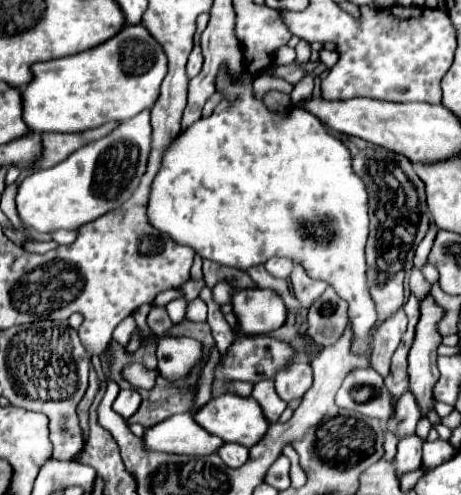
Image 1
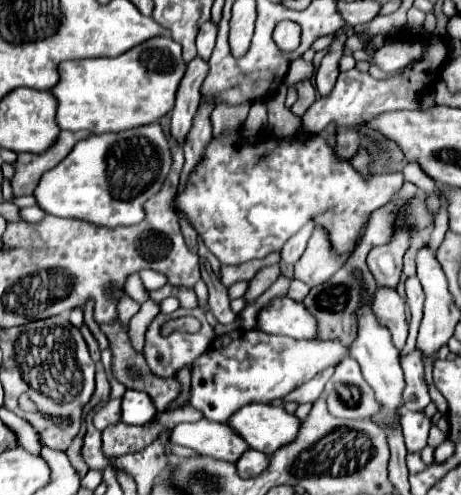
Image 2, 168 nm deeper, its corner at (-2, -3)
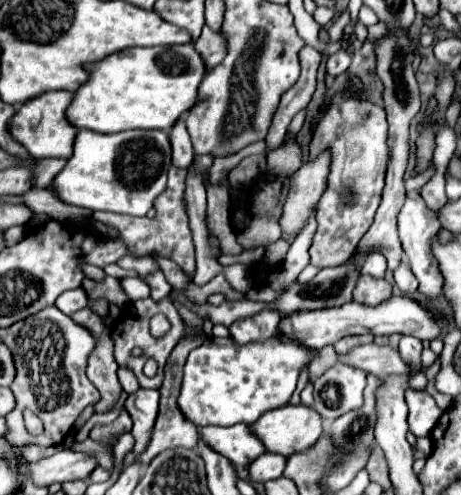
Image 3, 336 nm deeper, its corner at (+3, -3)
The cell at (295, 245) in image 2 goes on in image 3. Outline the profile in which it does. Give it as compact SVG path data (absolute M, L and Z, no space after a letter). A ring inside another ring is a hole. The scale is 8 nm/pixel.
M322 152L314 161L306 161L292 177L290 191L280 217L280 227L286 237L296 237L314 215L316 205L326 189L331 155Z

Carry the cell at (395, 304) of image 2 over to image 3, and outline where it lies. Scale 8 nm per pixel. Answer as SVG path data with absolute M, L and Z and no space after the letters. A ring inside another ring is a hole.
M360 275L358 285L354 289L354 301L362 305L380 305L382 301L390 299L392 285L384 279L376 279L370 275Z

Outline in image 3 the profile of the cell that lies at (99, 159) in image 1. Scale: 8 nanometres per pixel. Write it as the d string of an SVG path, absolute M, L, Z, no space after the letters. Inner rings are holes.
M80 129L74 139L72 157L58 177L54 177L50 189L66 205L144 217L152 209L154 199L166 189L166 173L170 165L172 153L164 131L158 133L158 129L154 129L104 135Z

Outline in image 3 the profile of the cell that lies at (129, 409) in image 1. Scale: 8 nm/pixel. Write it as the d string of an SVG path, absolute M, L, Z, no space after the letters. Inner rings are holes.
M138 389L138 393L128 395L128 399L124 401L124 409L130 413L134 421L132 435L136 439L136 445L126 454L122 472L134 462L136 453L140 453L144 445L150 441L150 431L158 415L158 397L160 393L156 389Z

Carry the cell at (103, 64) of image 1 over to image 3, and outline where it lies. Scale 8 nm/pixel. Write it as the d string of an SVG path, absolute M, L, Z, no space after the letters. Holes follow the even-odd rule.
M194 45L132 47L82 67L88 73L88 81L74 91L72 105L66 109L66 119L76 129L84 127L96 133L128 129L170 131L176 119L194 107L198 85L206 75L206 67L194 51Z

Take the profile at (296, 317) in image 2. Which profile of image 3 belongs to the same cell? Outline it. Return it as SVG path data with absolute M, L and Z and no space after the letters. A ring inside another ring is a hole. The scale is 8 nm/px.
M390 297L388 301L376 305L376 307L366 307L360 303L346 303L342 307L332 307L332 309L318 309L318 311L294 311L288 313L280 319L280 335L286 335L310 349L322 349L326 345L332 345L334 341L346 337L346 335L358 335L358 333L372 333L372 335L392 335L392 333L402 333L402 335L412 335L418 337L420 341L428 339L432 341L438 337L440 329L444 327L444 321L438 319L436 315L428 313L424 307L420 307L414 299L410 297Z

